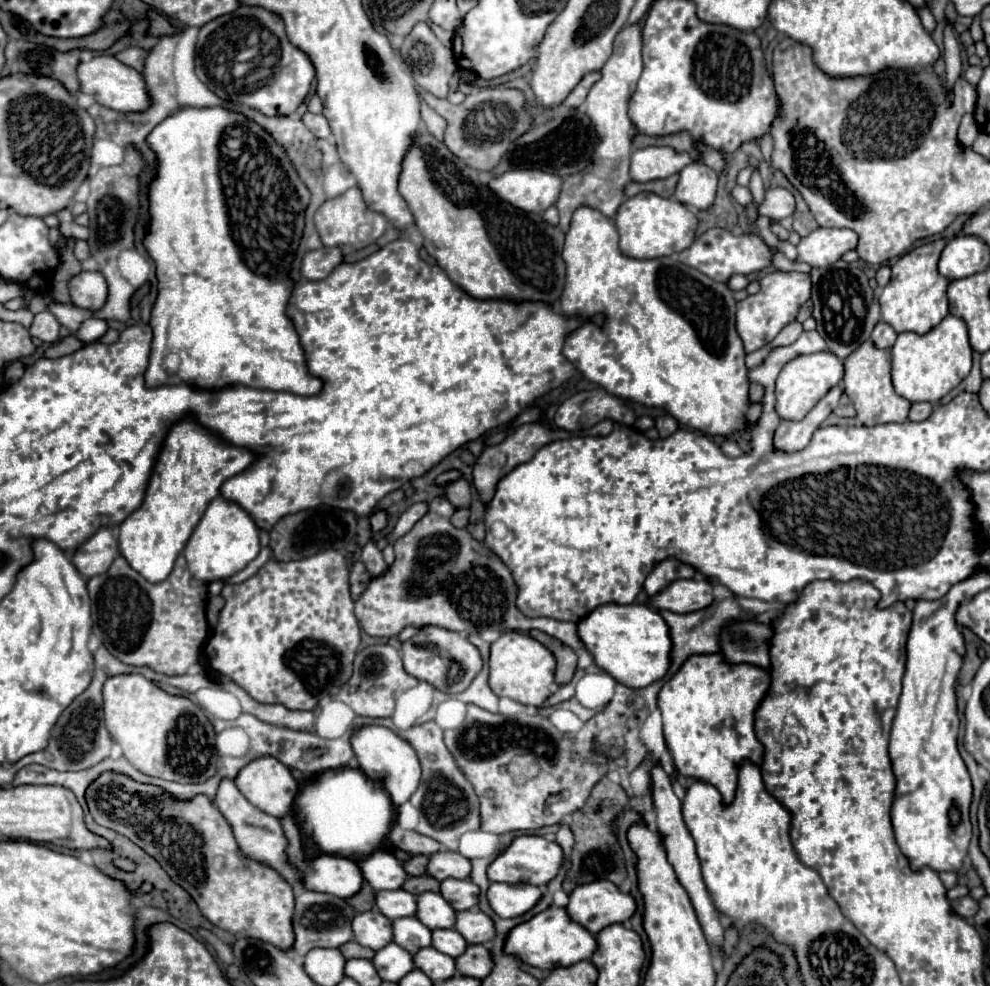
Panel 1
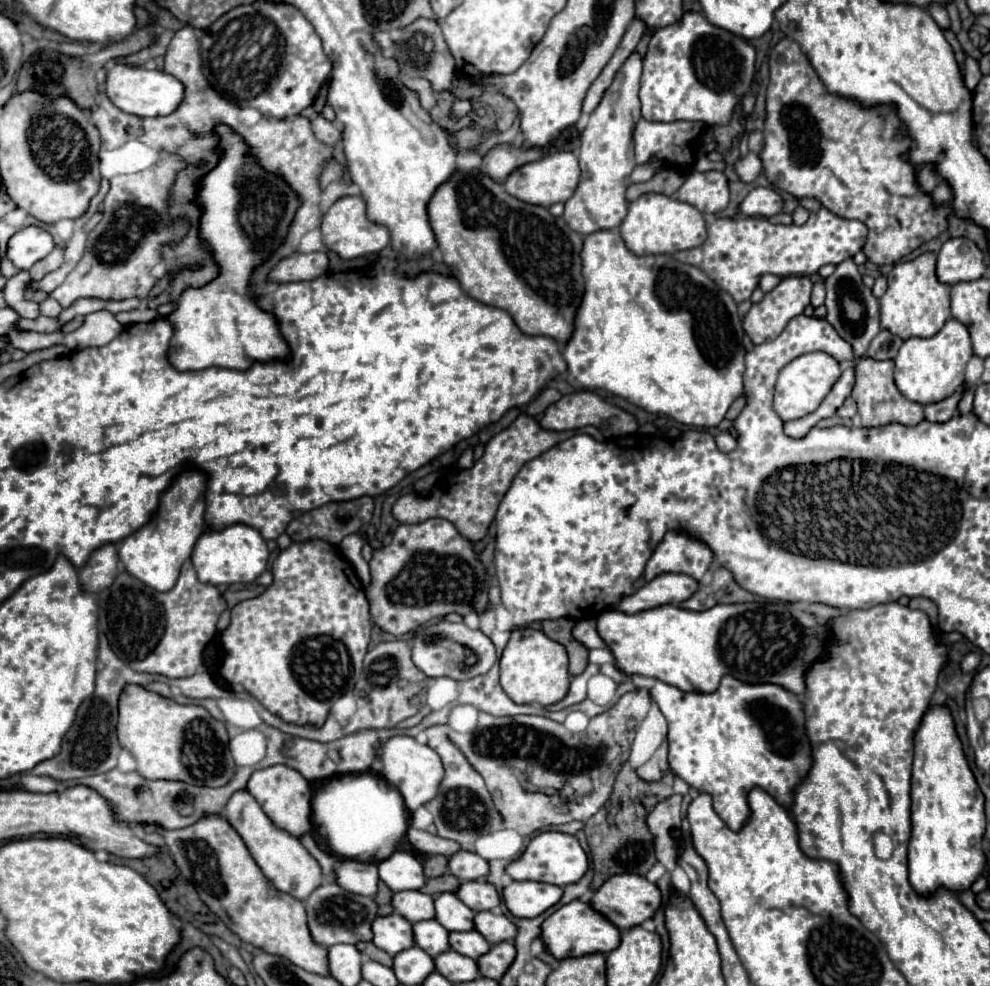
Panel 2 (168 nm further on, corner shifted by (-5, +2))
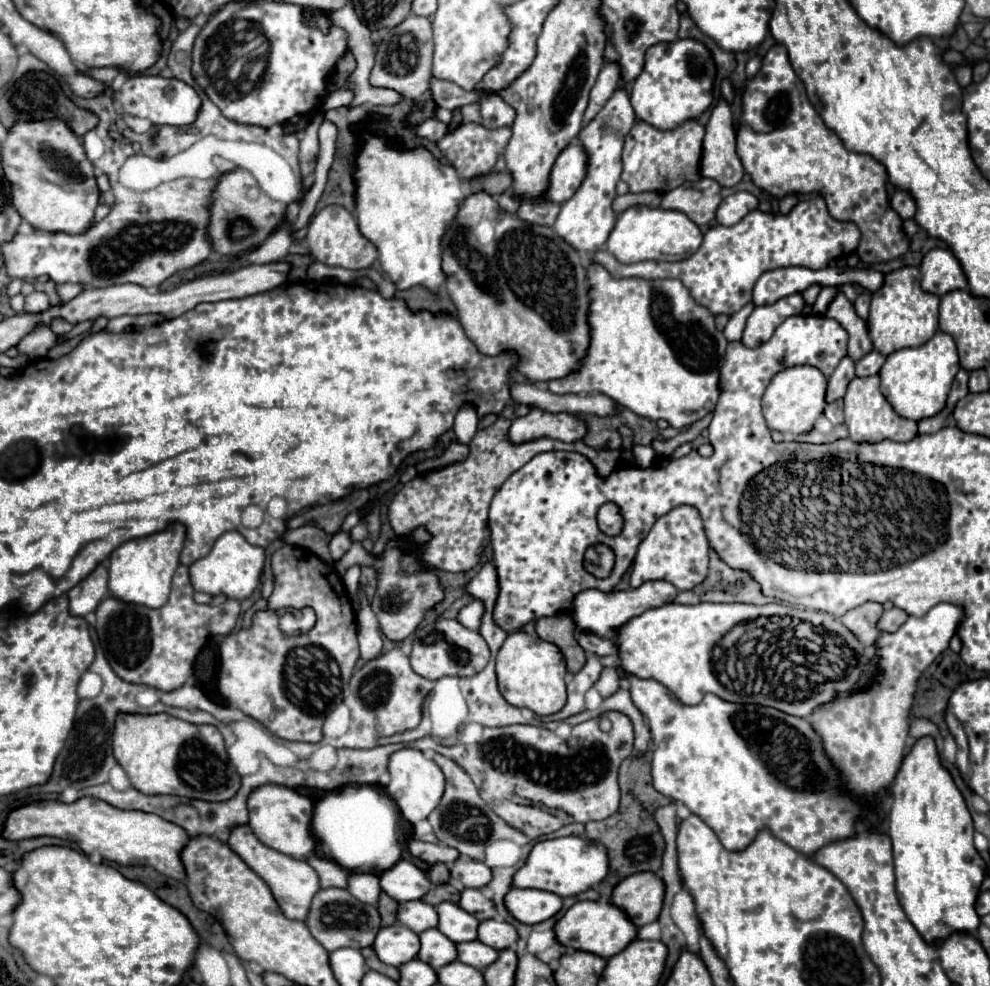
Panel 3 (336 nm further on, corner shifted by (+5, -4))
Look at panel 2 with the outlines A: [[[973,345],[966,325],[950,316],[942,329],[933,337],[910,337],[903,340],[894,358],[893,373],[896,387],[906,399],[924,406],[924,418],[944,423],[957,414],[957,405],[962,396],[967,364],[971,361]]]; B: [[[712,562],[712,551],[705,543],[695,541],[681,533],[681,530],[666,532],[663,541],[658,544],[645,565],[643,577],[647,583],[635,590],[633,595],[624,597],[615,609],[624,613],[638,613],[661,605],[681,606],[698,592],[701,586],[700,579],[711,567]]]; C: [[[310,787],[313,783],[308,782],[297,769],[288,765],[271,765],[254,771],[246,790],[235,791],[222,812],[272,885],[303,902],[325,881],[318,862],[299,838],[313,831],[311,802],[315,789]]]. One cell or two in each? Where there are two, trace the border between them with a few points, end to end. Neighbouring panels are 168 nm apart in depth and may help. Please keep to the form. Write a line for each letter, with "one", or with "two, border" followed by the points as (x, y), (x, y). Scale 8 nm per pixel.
A: two, border (959, 390), (956, 390), (950, 396), (930, 402), (924, 406)
B: two, border (647, 582), (661, 572), (684, 572), (699, 582)
C: two, border (246, 789), (263, 812), (275, 824), (298, 837)

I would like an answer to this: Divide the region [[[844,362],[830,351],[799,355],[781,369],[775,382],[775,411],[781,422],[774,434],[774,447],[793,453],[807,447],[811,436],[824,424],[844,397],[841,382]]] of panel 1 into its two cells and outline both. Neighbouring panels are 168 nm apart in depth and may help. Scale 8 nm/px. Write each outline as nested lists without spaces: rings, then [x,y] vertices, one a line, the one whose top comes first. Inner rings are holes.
[[[830,351],[799,355],[781,369],[775,382],[775,411],[781,420],[801,421],[815,407],[819,399],[841,384],[844,376],[844,362]]]
[[[841,384],[832,387],[801,421],[781,420],[774,434],[774,447],[793,453],[807,447],[811,436],[824,424],[844,397]]]

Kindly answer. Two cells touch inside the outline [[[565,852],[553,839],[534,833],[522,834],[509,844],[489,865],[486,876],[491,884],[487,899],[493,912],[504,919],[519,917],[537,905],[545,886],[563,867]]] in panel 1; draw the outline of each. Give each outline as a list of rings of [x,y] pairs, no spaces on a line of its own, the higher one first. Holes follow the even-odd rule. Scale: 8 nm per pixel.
[[[534,833],[522,834],[490,863],[486,876],[491,882],[529,883],[545,888],[562,869],[563,861],[565,861],[565,852],[553,839]]]
[[[491,882],[486,893],[493,912],[501,918],[509,919],[533,909],[543,897],[544,887],[529,883]]]

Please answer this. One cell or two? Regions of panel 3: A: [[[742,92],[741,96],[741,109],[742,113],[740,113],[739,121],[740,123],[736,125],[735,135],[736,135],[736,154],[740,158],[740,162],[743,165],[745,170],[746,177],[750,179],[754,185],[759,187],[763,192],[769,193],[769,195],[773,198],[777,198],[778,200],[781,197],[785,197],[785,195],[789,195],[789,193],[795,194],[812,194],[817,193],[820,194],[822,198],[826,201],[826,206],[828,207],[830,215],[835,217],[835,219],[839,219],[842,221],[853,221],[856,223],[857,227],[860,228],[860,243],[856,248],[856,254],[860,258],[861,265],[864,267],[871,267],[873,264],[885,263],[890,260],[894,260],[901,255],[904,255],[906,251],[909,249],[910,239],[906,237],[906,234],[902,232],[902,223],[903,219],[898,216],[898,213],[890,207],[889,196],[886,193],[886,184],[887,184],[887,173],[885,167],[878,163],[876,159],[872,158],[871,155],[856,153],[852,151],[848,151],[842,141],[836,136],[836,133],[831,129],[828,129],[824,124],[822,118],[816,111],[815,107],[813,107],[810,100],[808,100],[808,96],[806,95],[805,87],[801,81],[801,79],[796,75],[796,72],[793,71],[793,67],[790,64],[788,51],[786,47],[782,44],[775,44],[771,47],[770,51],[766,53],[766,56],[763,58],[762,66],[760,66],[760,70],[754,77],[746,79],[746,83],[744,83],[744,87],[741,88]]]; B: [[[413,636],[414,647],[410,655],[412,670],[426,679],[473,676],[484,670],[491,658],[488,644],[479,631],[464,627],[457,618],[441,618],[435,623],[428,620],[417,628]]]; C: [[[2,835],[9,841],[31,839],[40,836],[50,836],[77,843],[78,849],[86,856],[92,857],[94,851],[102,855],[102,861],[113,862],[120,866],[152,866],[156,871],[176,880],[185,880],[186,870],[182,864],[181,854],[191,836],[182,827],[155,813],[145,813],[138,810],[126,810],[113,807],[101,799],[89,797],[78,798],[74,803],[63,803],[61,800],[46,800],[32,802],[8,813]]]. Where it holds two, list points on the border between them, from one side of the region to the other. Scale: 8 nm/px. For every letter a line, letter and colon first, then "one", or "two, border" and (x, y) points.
A: one
B: one
C: one

